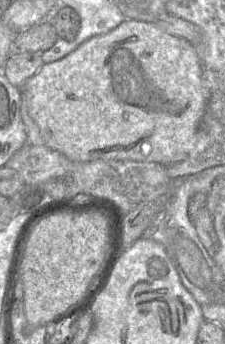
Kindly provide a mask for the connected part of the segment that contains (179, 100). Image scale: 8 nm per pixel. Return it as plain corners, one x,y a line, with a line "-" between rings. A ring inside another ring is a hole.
126,19
110,32
91,37
82,42
74,51
62,59
43,64
38,72
23,84
20,91
25,98
28,114
39,127
45,145
63,154
69,160
74,162
132,160
155,162
168,167
186,159
194,144
194,137
208,103
207,90
203,85
203,70
204,67
196,47
185,39
164,32
154,23

